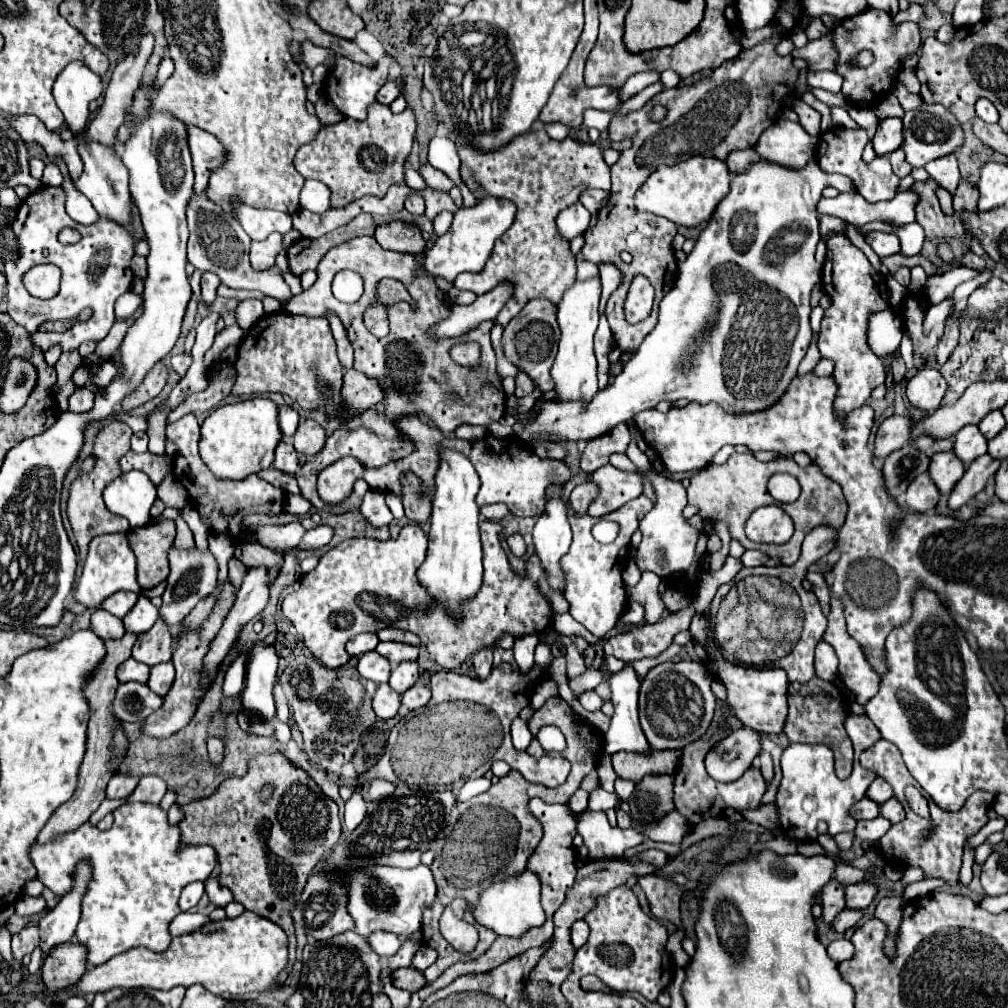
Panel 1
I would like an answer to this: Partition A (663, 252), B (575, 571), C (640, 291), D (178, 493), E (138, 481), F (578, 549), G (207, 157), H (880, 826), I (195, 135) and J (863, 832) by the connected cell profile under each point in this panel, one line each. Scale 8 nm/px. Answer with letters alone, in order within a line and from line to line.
A
B F
C
D
E
G I
H J

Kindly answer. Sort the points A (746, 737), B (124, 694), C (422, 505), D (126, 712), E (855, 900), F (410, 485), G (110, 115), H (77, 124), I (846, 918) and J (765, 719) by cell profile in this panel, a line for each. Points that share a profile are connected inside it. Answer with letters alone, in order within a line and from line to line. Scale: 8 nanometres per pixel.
A
B D
C F
E
G
H
I
J

